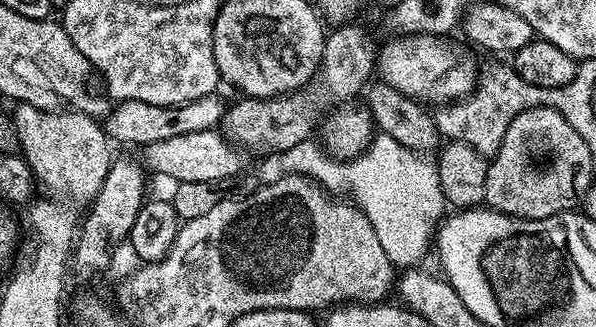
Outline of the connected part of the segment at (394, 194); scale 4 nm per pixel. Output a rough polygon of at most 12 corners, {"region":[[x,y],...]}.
{"region":[[377,133],[356,158],[307,138],[279,155],[347,196],[397,268],[433,249],[446,203],[431,157]]}

